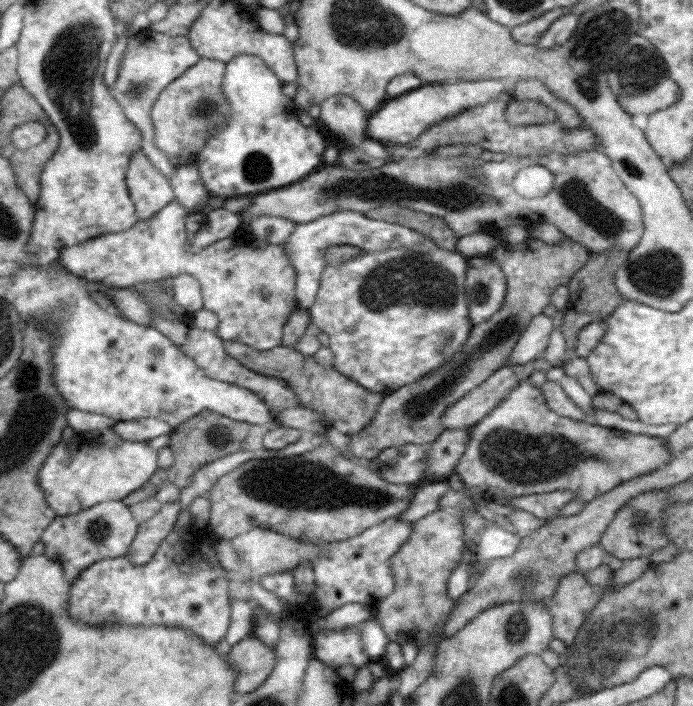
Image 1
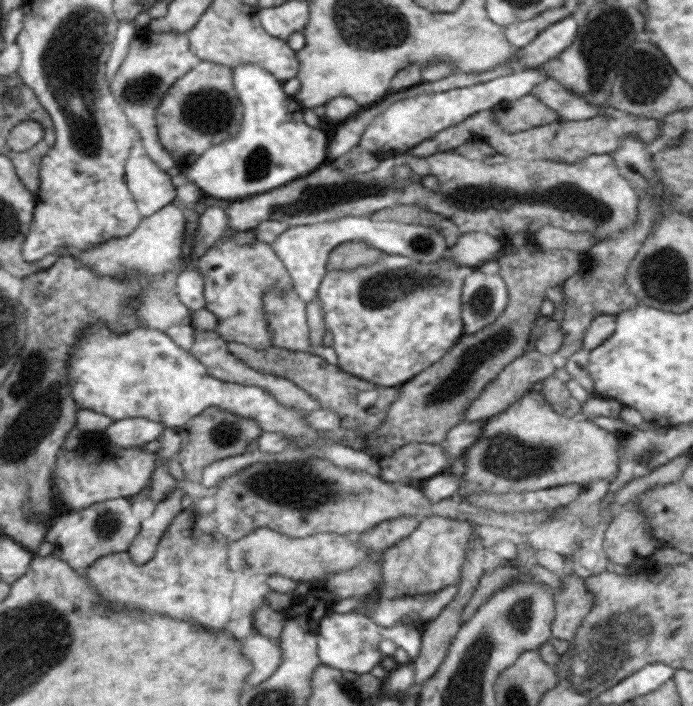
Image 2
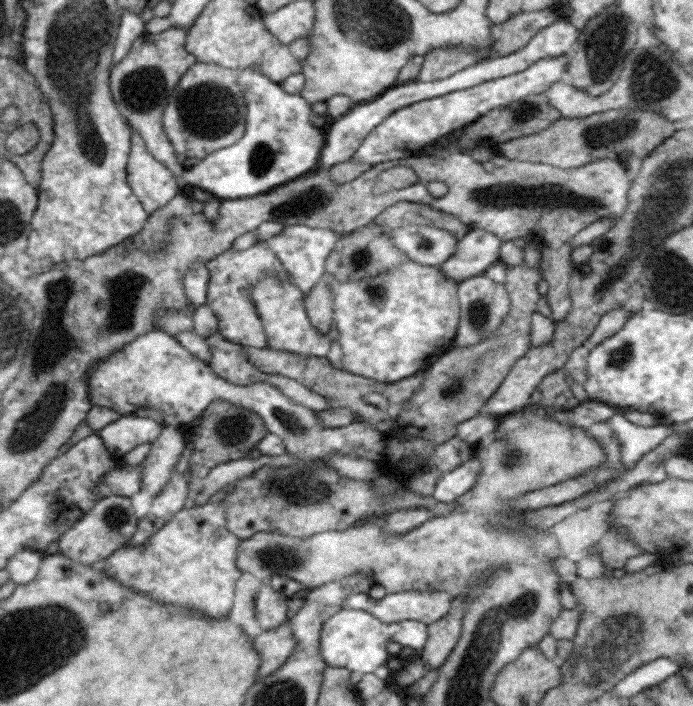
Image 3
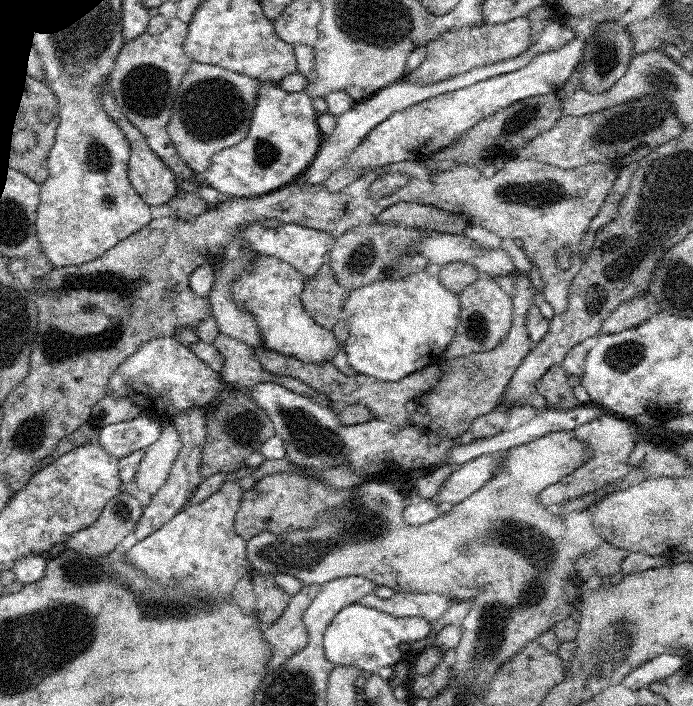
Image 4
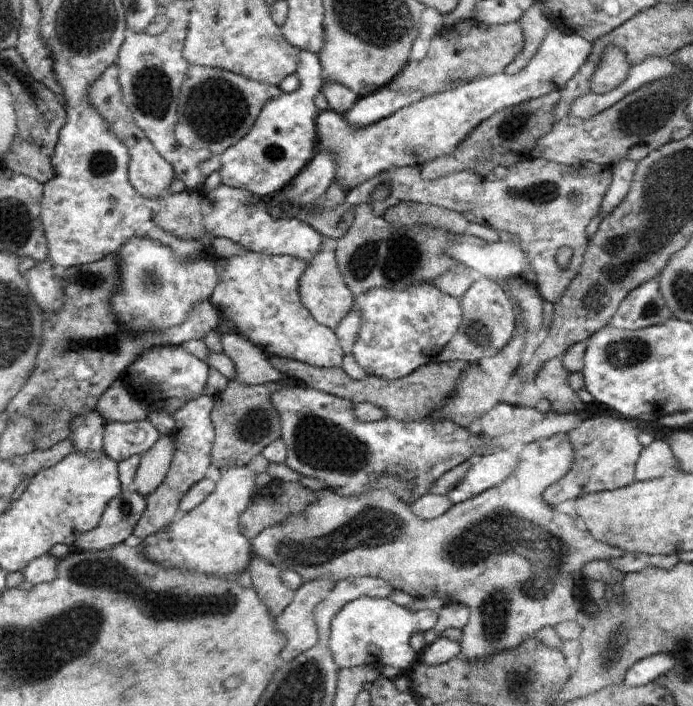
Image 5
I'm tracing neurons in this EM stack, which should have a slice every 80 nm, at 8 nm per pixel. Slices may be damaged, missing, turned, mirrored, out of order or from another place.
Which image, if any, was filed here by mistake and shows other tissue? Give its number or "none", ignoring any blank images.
none

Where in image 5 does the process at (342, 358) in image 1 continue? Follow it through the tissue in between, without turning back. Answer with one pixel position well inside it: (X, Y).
(400, 331)

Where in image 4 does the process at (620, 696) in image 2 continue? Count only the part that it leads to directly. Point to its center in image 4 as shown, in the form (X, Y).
(659, 669)

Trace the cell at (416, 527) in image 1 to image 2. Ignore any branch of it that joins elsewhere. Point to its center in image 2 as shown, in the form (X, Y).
(433, 558)

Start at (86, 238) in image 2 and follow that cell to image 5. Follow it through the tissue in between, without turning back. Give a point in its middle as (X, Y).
(90, 210)

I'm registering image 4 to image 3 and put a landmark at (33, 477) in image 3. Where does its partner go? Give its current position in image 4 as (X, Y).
(33, 477)

